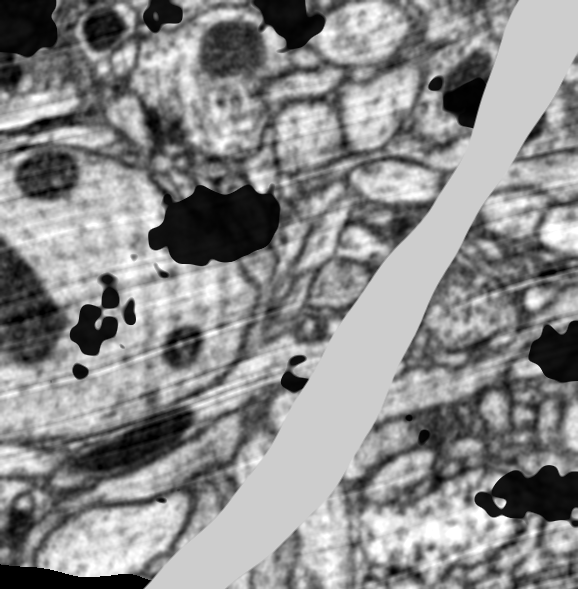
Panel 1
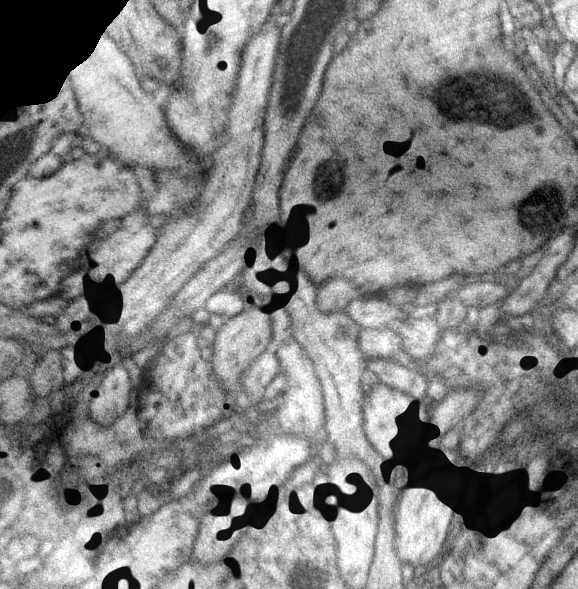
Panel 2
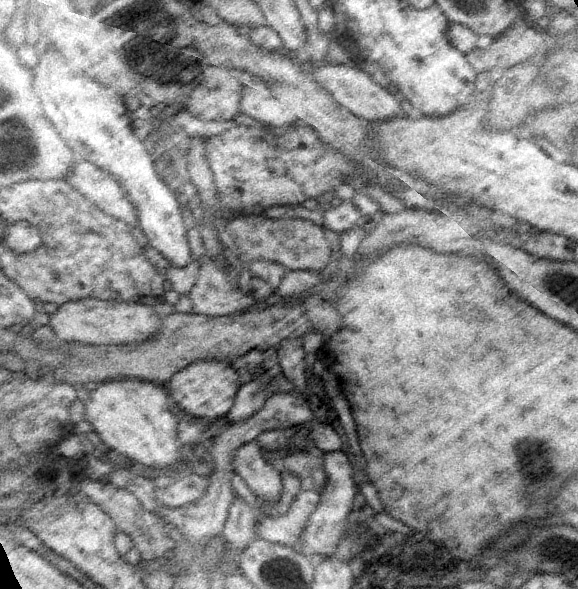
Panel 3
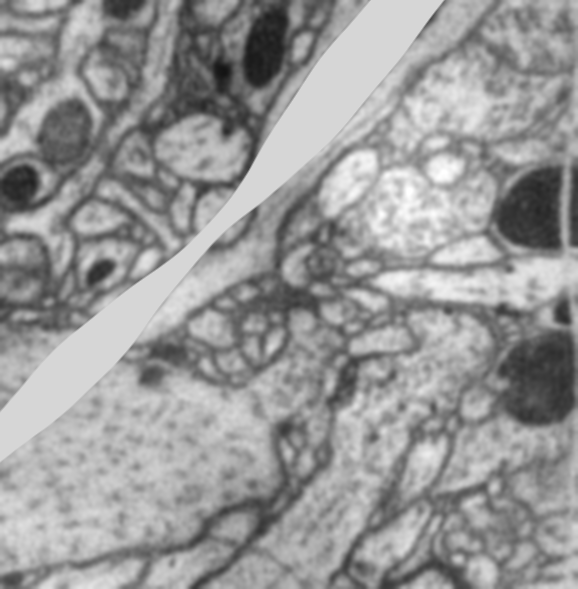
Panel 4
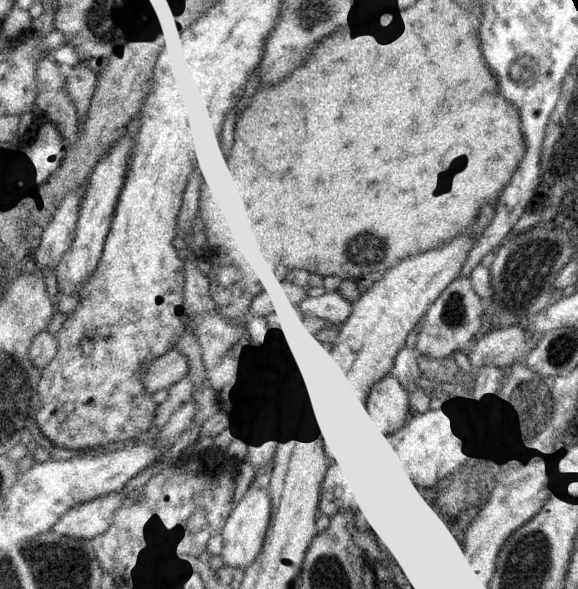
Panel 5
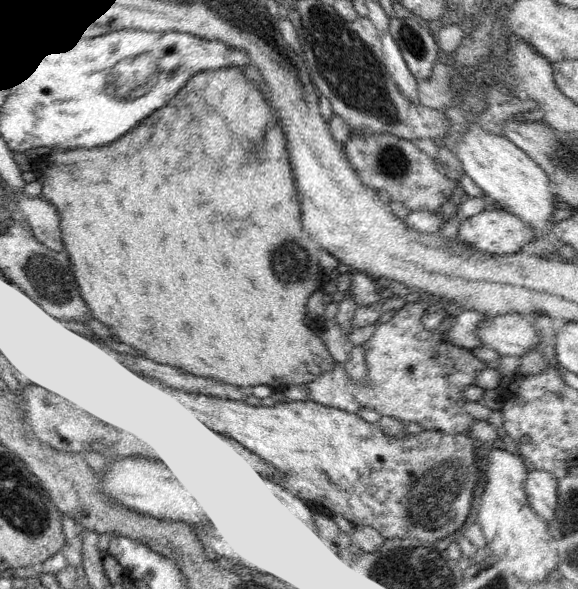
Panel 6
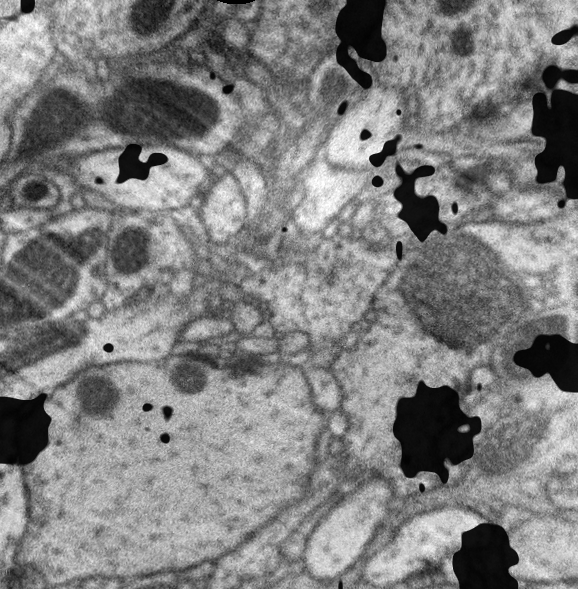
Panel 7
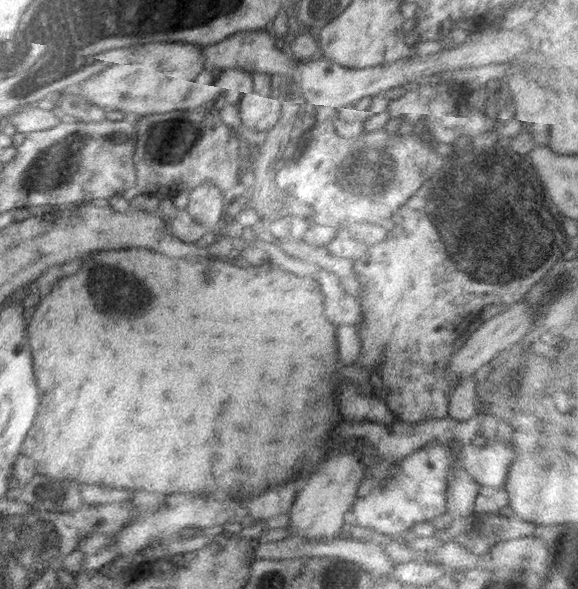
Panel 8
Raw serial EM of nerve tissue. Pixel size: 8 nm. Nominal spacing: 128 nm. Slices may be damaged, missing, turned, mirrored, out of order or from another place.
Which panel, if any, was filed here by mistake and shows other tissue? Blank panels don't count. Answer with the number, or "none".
none

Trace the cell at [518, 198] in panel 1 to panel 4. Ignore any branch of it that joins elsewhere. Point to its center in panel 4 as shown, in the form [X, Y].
[478, 250]

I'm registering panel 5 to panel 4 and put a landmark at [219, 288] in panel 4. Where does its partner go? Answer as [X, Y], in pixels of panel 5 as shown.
[348, 341]

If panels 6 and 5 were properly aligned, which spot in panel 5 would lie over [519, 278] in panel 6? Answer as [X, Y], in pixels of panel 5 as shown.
[302, 457]

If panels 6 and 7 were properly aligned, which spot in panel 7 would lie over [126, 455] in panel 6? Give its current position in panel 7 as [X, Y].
[317, 525]

